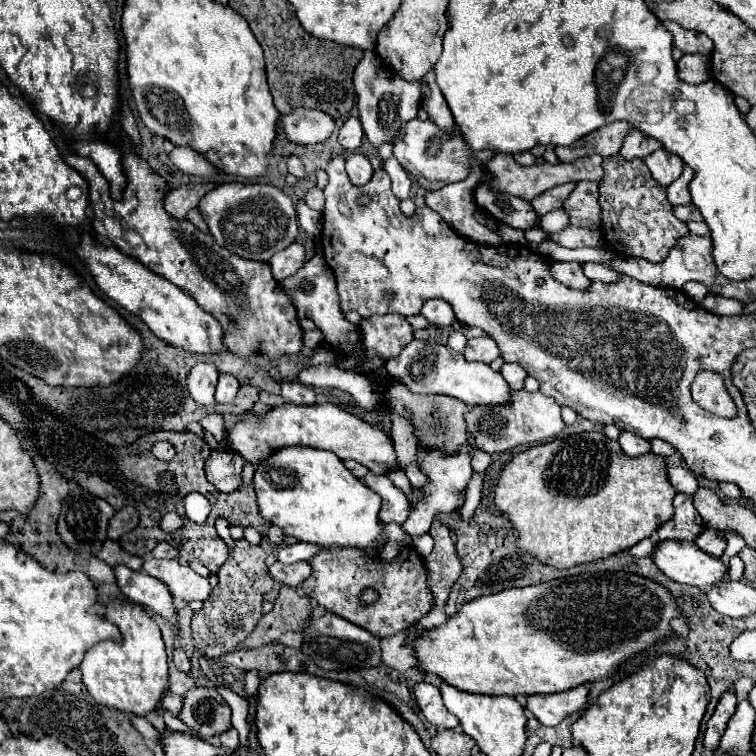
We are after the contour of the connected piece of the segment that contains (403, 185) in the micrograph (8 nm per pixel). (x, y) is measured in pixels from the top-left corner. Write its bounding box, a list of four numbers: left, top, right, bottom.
[384,156,412,200]

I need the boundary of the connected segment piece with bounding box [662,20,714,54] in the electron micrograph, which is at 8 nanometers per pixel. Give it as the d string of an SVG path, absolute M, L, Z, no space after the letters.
M664 20L662 22L674 36L674 46L678 50L682 50L684 54L692 54L692 52L698 52L698 54L710 54L712 52L712 40L700 32L692 32L692 30L684 30L682 26L678 26L676 22L672 20Z

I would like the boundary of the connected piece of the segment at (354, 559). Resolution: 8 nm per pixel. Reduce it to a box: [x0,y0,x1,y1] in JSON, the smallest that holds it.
[302,544,434,638]

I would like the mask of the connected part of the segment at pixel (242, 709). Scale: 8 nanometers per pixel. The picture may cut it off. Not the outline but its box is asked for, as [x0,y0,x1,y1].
[218,688,248,746]

